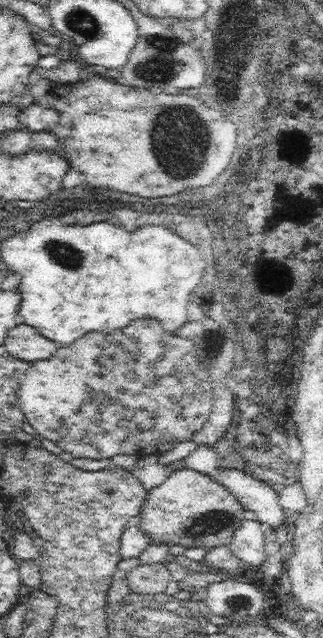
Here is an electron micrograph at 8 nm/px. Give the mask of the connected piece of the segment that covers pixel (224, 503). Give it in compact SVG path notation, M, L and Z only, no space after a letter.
M179 469L171 473L162 484L148 491L142 510L137 515L138 526L146 531L151 545L166 543L169 546L183 545L183 547L215 547L218 545L230 545L233 532L244 520L245 509L237 501L237 498L219 481L201 474L193 469Z

